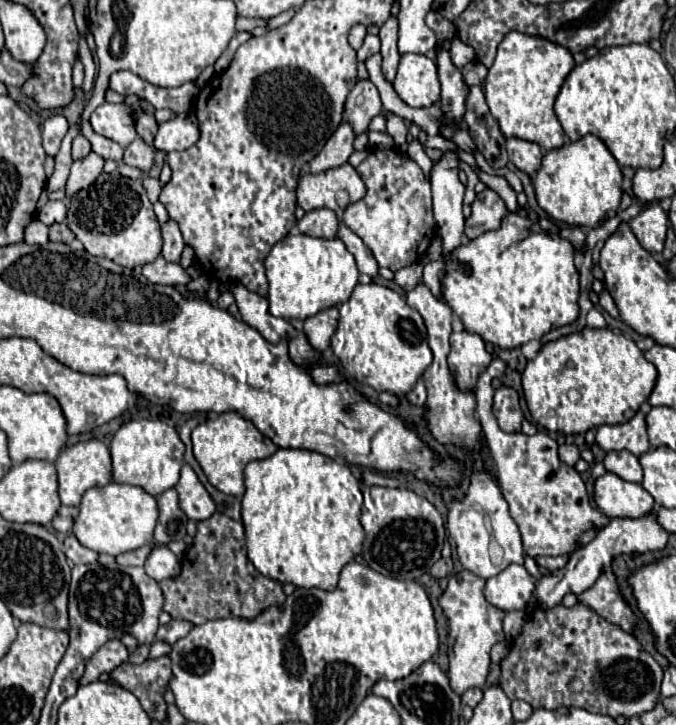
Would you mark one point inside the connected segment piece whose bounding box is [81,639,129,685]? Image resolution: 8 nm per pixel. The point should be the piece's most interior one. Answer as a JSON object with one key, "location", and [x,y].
{"location":[113,652]}

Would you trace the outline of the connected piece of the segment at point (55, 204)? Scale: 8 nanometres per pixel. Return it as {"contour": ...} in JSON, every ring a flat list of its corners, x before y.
{"contour":[[47,201,47,205,37,215,45,225,53,223,64,223,67,217,67,207,63,201]]}

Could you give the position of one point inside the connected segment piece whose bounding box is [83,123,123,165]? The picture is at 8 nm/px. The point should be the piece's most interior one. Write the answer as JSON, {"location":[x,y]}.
{"location":[104,147]}

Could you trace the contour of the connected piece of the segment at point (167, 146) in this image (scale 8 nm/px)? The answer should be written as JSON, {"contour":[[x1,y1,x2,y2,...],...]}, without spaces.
{"contour":[[193,113,179,115,173,121,161,123,159,131,153,139,153,145,157,151,169,153,169,151,185,151,199,139,199,125,197,117]]}

